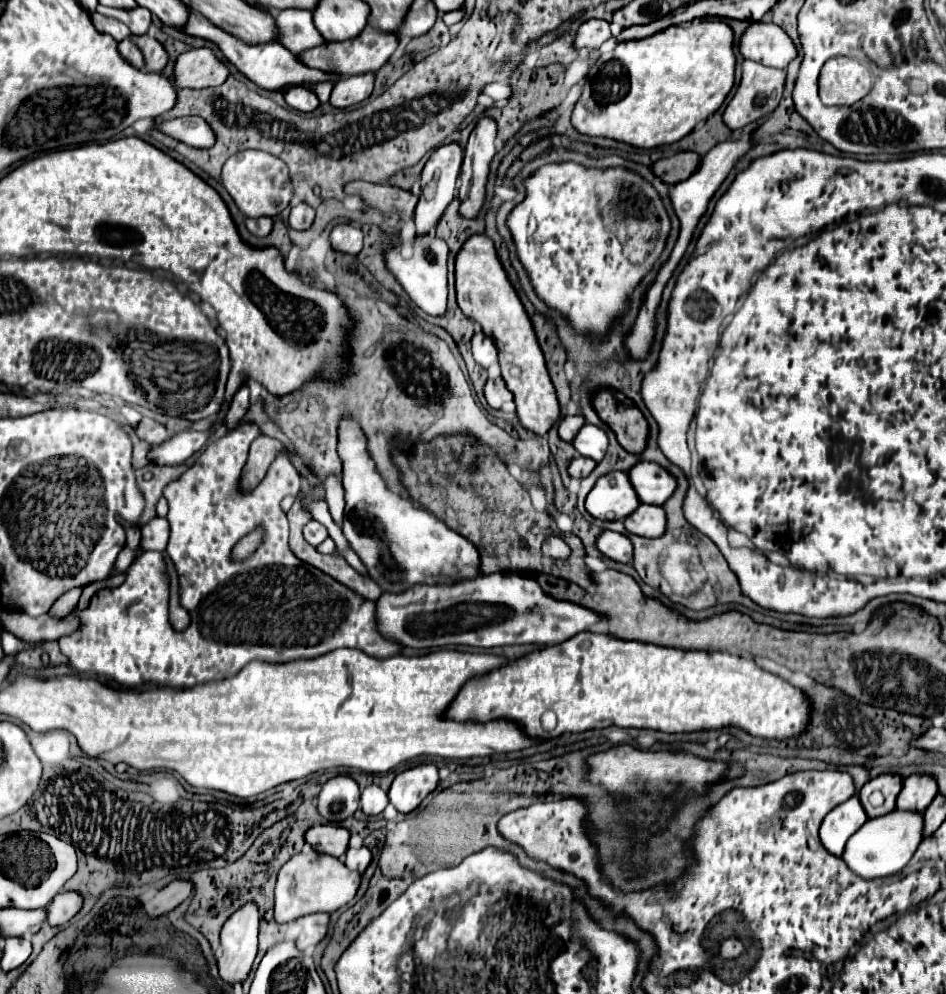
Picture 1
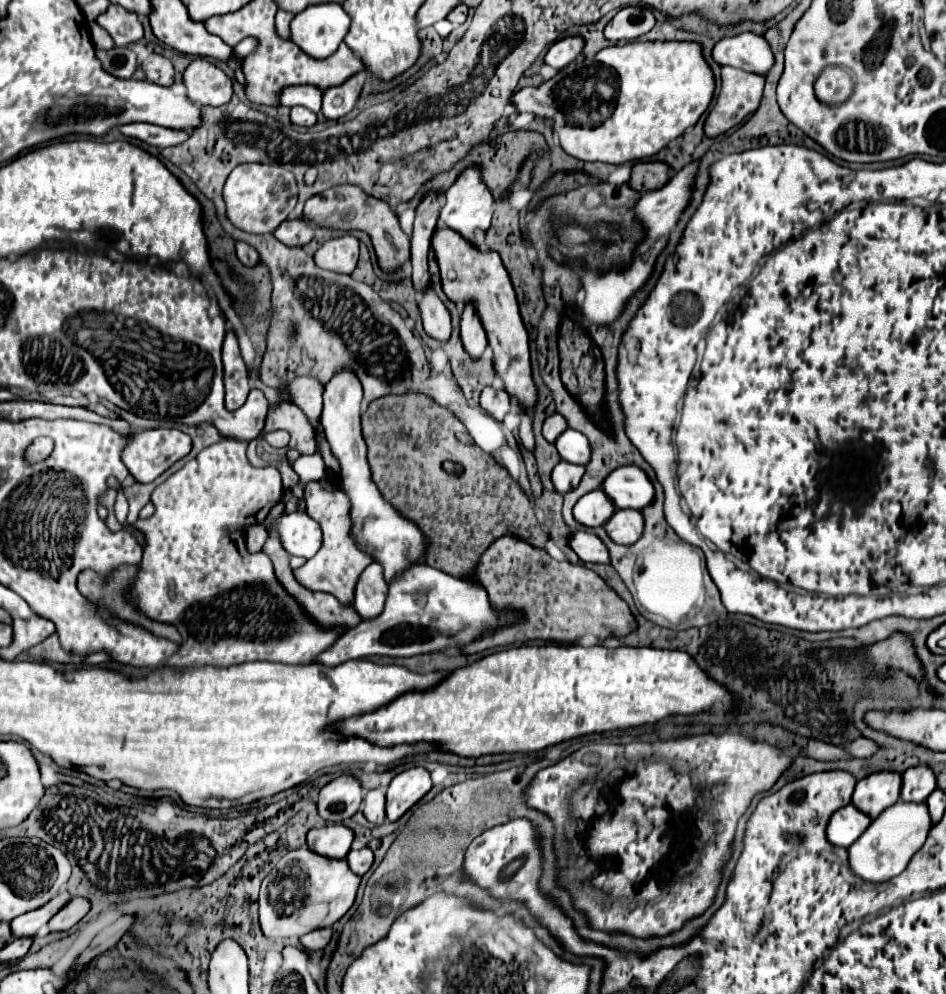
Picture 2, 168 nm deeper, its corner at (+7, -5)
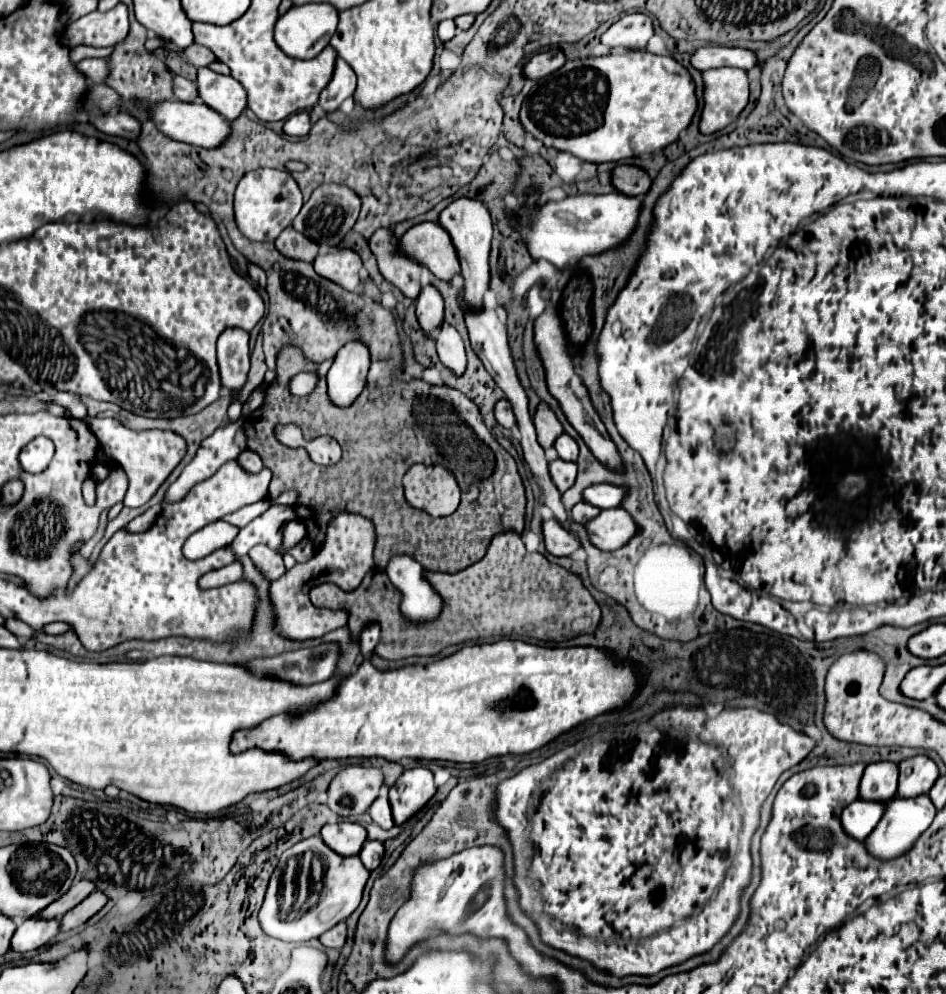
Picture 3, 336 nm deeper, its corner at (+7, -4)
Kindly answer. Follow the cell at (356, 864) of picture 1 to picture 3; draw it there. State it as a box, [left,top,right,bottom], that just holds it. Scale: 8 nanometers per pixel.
[358,841,384,869]

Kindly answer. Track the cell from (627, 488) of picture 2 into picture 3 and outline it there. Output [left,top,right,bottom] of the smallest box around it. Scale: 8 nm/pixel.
[584,483,626,509]

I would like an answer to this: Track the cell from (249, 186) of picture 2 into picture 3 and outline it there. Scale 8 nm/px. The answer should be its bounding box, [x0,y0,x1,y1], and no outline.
[234,169,302,241]

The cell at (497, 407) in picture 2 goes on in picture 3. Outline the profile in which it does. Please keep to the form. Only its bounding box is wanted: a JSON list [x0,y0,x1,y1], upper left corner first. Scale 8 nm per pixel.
[494,399,516,429]

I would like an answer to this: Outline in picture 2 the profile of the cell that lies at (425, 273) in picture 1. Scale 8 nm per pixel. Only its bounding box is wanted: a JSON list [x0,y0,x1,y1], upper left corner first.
[416,290,452,340]

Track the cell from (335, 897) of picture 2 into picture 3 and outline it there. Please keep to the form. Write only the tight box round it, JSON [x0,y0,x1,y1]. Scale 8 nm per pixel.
[258,839,370,943]

